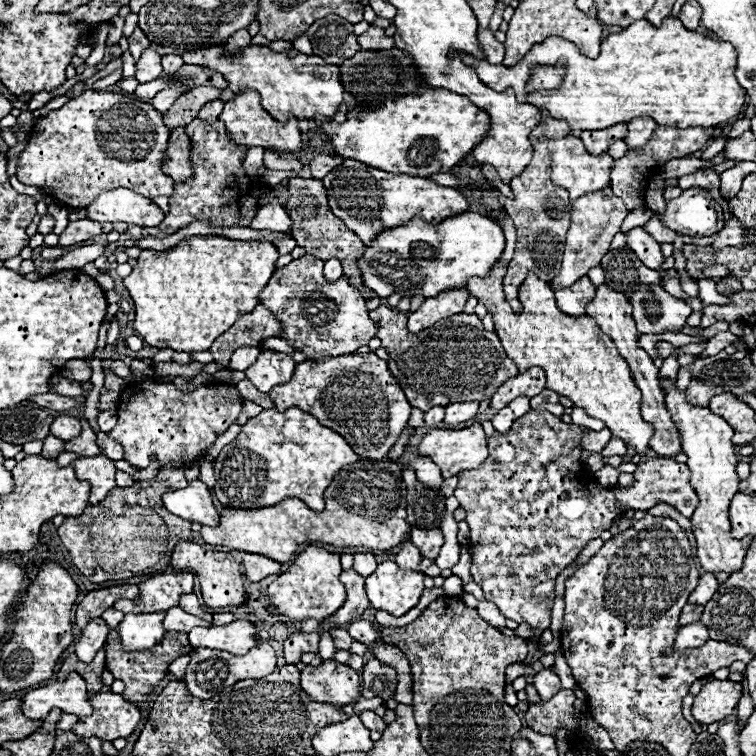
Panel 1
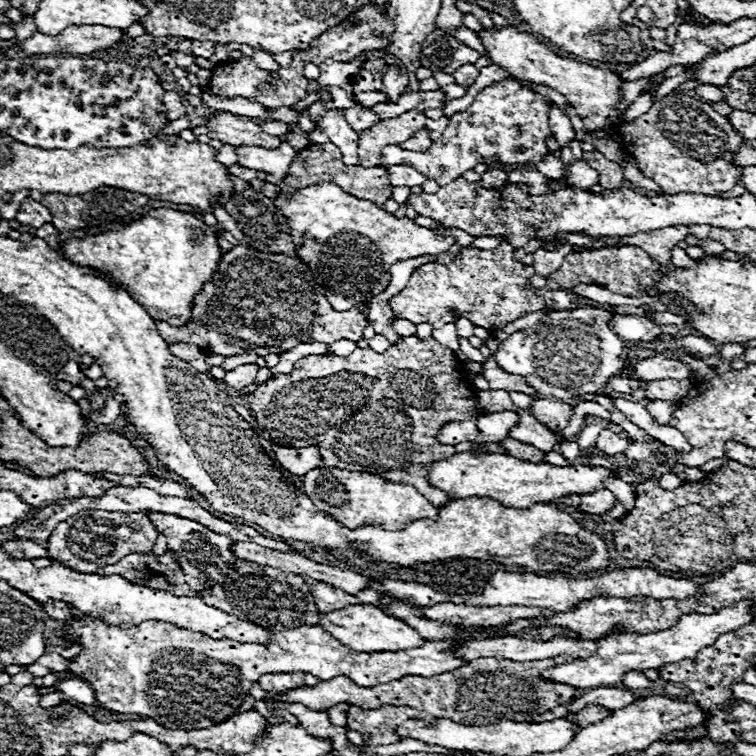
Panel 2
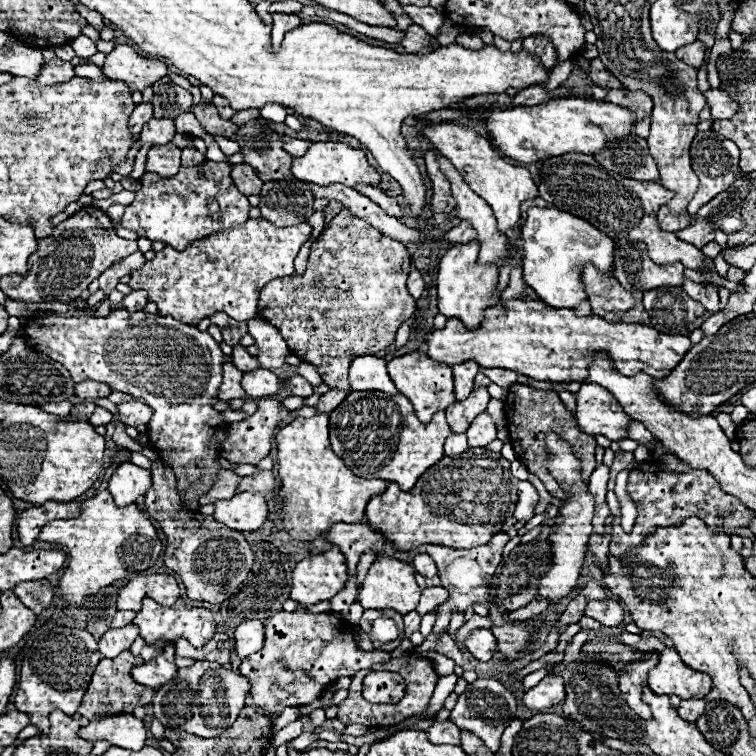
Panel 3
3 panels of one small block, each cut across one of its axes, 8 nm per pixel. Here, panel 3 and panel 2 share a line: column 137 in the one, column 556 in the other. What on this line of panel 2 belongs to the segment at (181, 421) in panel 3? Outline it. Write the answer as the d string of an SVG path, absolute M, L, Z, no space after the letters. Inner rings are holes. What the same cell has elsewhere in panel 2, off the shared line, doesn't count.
M588 304L574 310L548 312L536 326L514 332L504 340L496 352L496 362L502 370L524 376L540 396L574 398L578 394L600 392L610 376L624 370L620 360L624 346L612 332L610 320L612 312Z

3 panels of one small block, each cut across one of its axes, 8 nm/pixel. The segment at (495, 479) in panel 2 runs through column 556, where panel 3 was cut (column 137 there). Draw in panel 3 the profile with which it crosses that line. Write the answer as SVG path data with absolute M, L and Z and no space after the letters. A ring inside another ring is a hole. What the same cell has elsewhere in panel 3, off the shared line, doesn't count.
M122 462L108 480L108 490L118 506L128 506L136 502L138 496L144 496L150 484L150 470L144 470L132 462Z

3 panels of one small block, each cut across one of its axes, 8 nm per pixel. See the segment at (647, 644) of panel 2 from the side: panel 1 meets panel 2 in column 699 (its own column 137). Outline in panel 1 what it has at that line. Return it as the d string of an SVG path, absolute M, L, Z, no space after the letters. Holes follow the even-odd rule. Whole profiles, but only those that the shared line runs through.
M164 612L126 614L118 626L122 648L126 648L128 652L154 648L164 638L162 618L164 618Z

